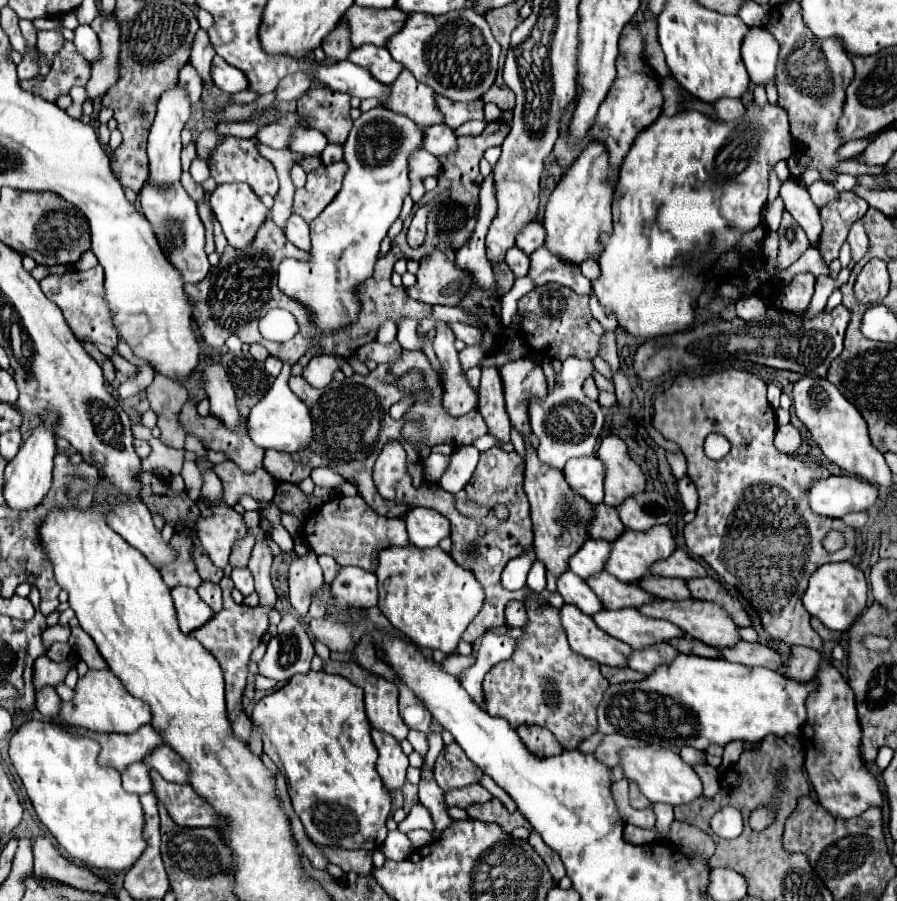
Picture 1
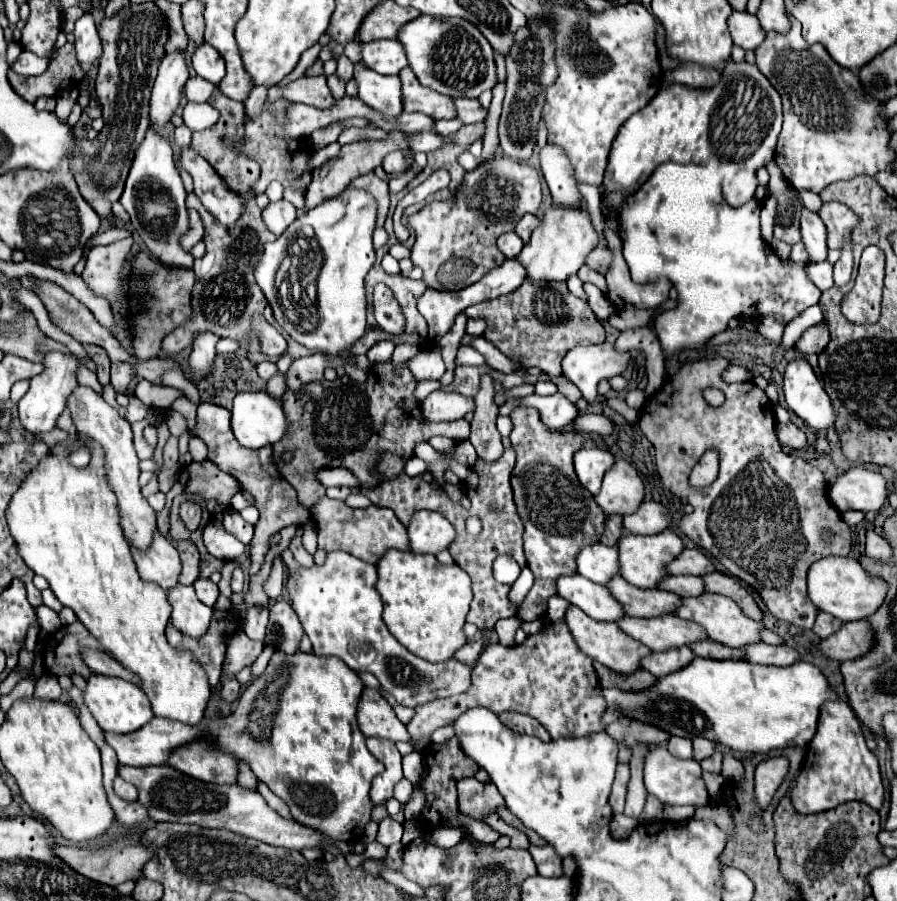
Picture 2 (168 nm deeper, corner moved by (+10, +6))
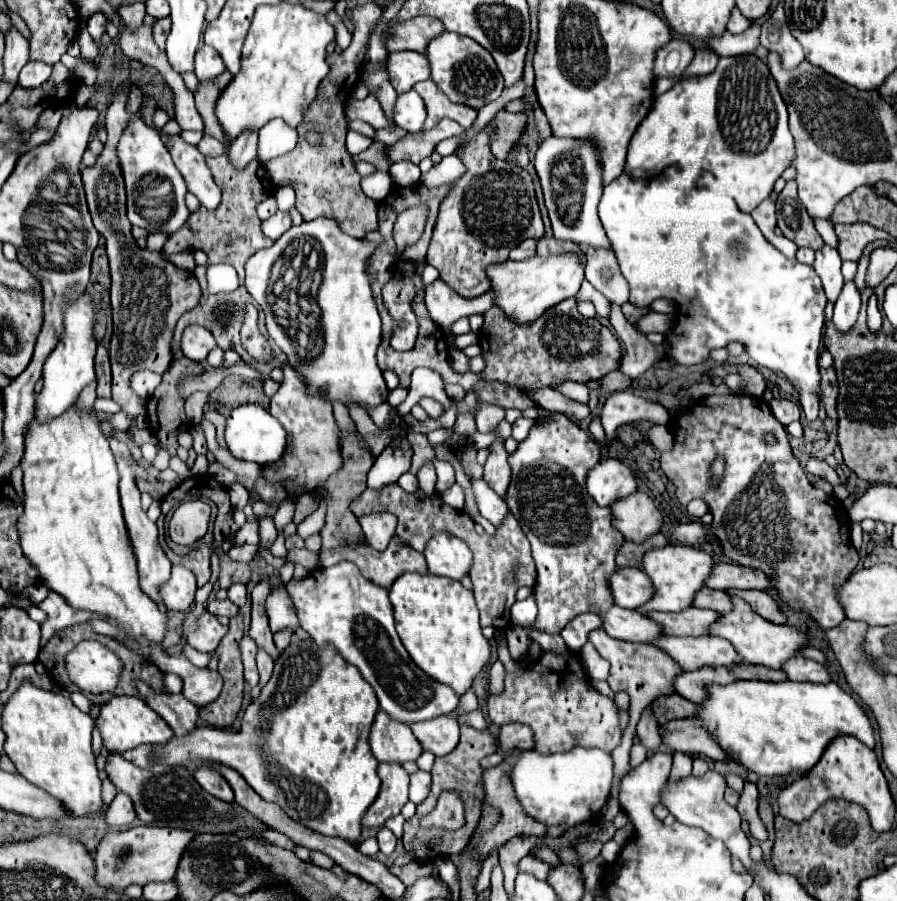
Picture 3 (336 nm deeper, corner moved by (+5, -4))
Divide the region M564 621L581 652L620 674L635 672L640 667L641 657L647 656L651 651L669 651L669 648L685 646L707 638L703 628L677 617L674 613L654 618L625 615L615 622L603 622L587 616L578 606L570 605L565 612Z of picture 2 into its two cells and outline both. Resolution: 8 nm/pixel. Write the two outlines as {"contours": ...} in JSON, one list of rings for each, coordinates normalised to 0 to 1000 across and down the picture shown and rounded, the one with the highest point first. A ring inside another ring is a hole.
{"contours":[[[[635,671],[632,674],[629,689],[648,724],[685,746],[691,748],[708,746],[713,740],[715,729],[721,728],[726,724],[718,715],[709,713],[702,706],[699,706],[686,690],[662,688],[662,686],[654,684],[644,673]]],[[[751,680],[729,686],[697,683],[686,689],[686,693],[699,706],[728,724],[746,723],[746,719],[764,717],[788,708],[784,697],[755,685]]]]}

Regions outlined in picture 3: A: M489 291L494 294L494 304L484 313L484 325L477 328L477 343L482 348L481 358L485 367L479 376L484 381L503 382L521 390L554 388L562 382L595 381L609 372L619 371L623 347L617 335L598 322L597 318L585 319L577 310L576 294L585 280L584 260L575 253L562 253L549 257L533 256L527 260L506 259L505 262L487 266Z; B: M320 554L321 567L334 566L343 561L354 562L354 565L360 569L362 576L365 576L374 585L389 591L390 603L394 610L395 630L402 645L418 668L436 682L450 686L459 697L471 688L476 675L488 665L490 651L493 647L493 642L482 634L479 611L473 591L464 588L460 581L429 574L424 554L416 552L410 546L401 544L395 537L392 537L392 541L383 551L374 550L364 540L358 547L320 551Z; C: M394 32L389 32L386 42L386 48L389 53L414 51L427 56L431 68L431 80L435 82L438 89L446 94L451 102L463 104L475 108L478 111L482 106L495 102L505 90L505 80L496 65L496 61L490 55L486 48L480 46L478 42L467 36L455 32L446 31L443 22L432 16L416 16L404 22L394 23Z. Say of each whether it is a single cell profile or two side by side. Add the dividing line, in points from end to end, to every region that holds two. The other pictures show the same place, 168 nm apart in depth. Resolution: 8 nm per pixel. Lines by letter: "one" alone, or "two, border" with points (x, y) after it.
A: two, border (574, 297), (562, 299), (546, 309), (534, 321), (522, 324), (512, 321), (493, 306)
B: two, border (428, 573), (406, 571), (391, 584), (389, 590)
C: two, border (445, 31), (438, 34), (427, 44), (425, 54)

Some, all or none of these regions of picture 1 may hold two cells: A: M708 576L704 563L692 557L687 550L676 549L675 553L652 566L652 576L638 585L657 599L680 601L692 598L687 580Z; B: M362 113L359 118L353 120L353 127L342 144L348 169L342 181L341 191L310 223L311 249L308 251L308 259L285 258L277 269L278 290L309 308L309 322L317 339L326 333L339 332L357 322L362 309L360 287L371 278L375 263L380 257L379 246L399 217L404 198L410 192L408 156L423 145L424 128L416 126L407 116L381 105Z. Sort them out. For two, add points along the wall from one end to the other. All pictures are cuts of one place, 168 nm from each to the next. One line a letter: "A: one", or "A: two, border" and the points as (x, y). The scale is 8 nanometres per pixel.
A: two, border (652, 575), (681, 577), (686, 580)
B: one

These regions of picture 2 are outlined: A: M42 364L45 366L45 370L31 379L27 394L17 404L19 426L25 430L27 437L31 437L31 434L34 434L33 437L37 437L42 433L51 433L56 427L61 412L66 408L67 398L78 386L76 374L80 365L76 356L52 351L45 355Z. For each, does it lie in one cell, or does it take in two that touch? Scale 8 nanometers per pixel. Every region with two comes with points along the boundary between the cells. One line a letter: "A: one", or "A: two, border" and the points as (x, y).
A: one

